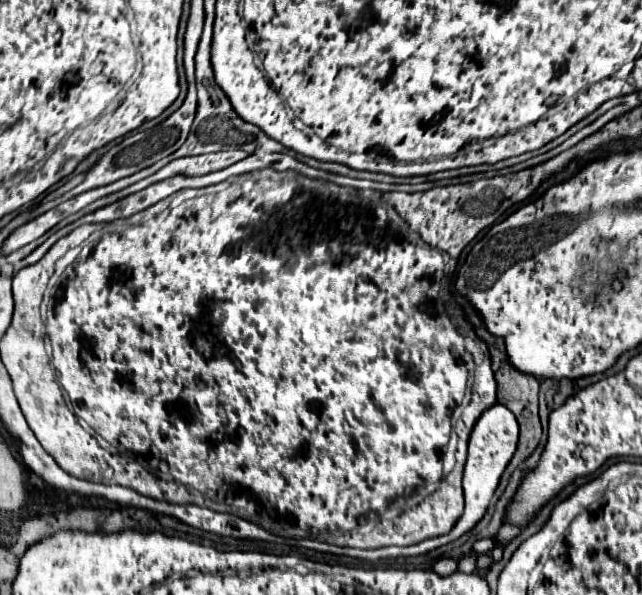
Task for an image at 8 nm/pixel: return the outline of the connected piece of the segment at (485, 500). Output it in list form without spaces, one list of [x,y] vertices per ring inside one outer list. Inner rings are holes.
[[[496,403],[488,411],[482,413],[482,417],[474,425],[474,431],[472,431],[470,441],[468,441],[468,459],[466,459],[466,467],[464,467],[464,497],[466,497],[466,507],[464,507],[462,517],[456,521],[456,525],[452,527],[452,531],[446,533],[446,535],[432,537],[432,539],[426,539],[422,543],[408,545],[408,547],[382,547],[382,549],[372,549],[372,551],[366,551],[366,549],[346,549],[346,547],[329,545],[328,543],[308,538],[287,540],[287,543],[296,547],[322,551],[324,553],[334,553],[334,555],[348,555],[348,557],[368,559],[368,561],[392,559],[392,557],[414,557],[414,555],[420,555],[420,553],[428,553],[428,551],[432,551],[436,547],[442,547],[446,543],[452,543],[460,535],[464,535],[466,531],[470,531],[484,517],[484,513],[486,513],[486,509],[490,505],[490,499],[492,499],[492,495],[494,495],[494,491],[496,491],[496,487],[500,483],[500,477],[502,477],[506,465],[510,463],[510,459],[514,457],[516,443],[518,443],[518,423],[516,423],[516,417],[514,417],[514,413],[510,409],[506,409],[504,405]]]

